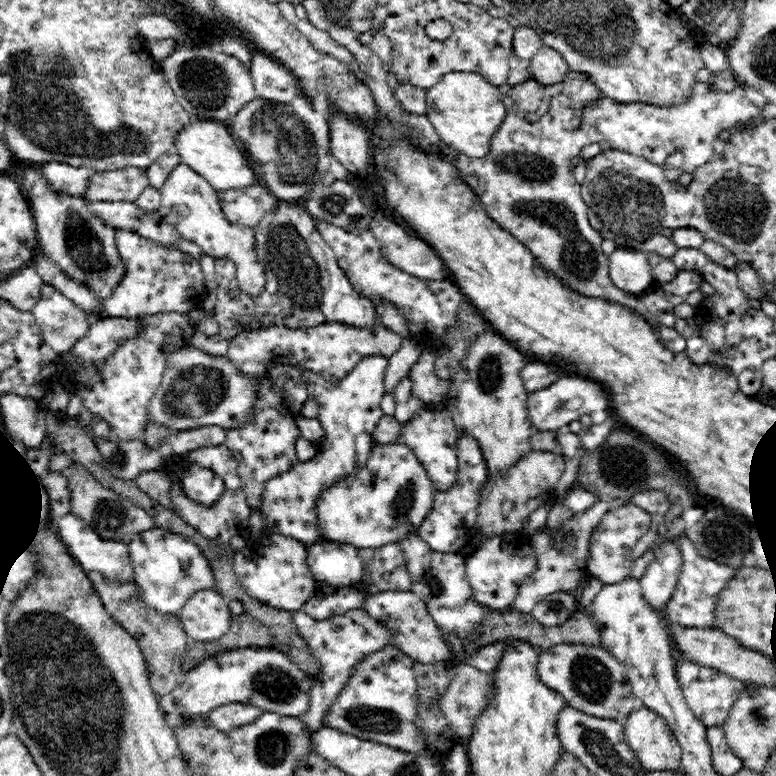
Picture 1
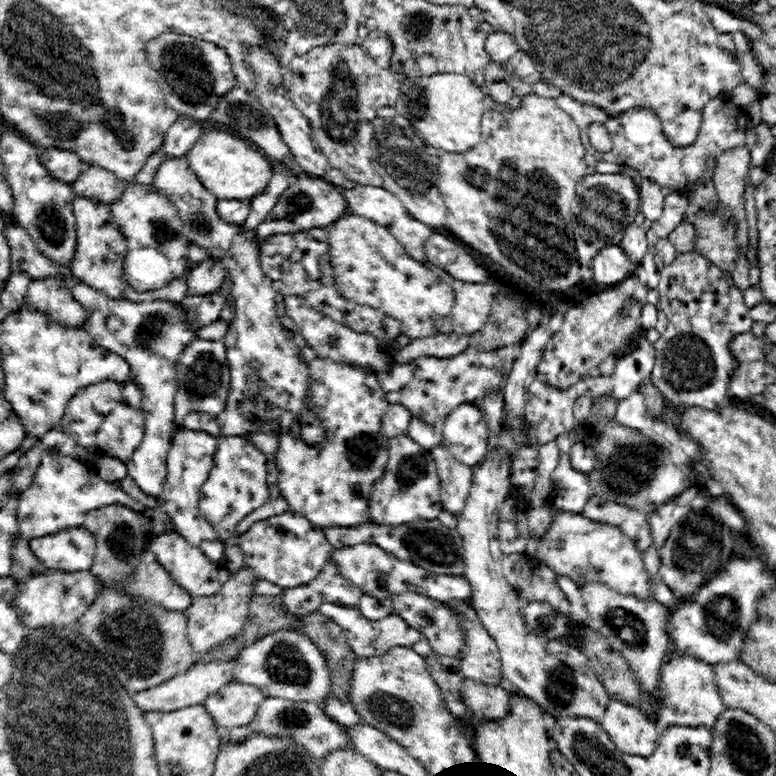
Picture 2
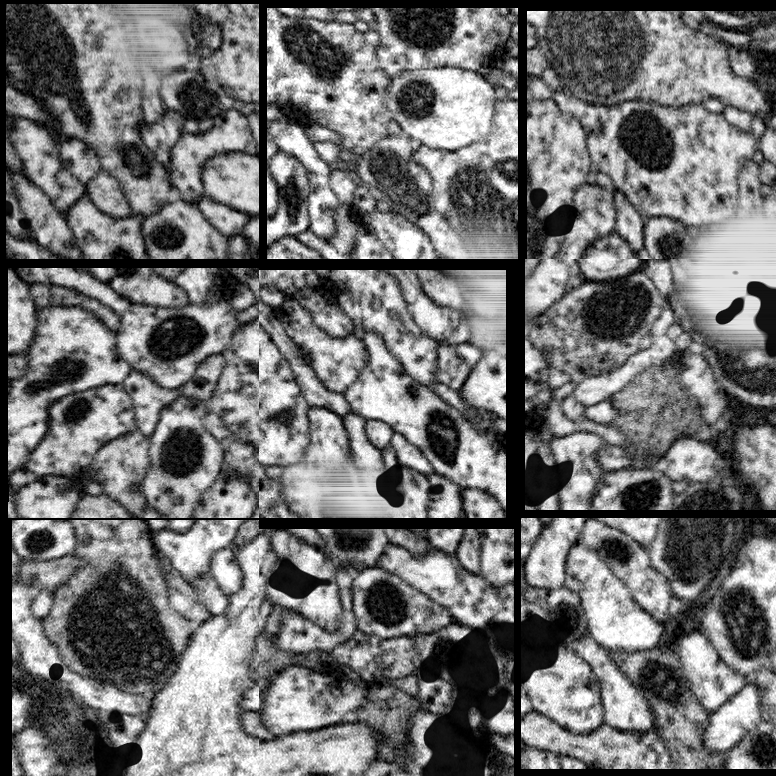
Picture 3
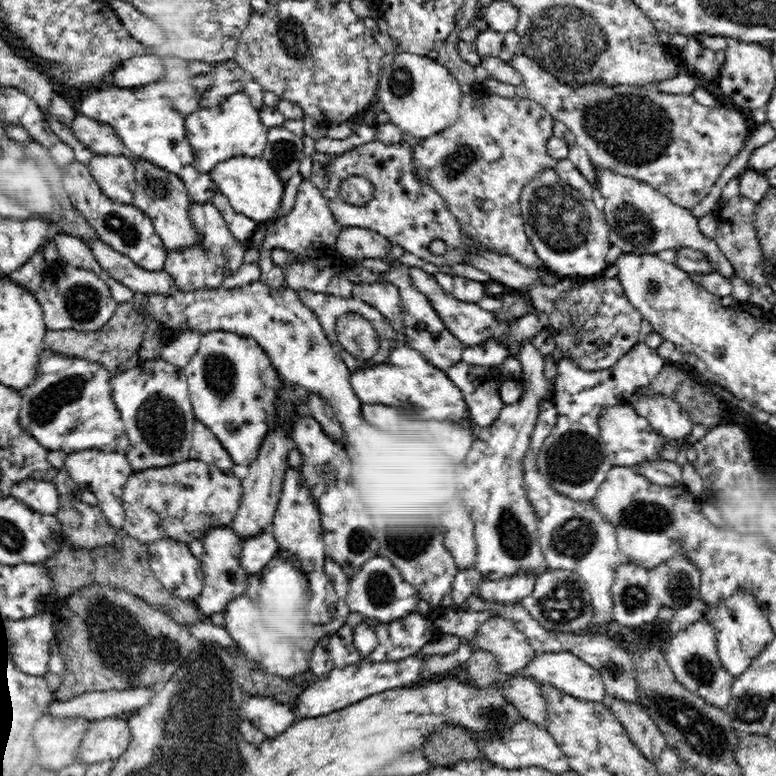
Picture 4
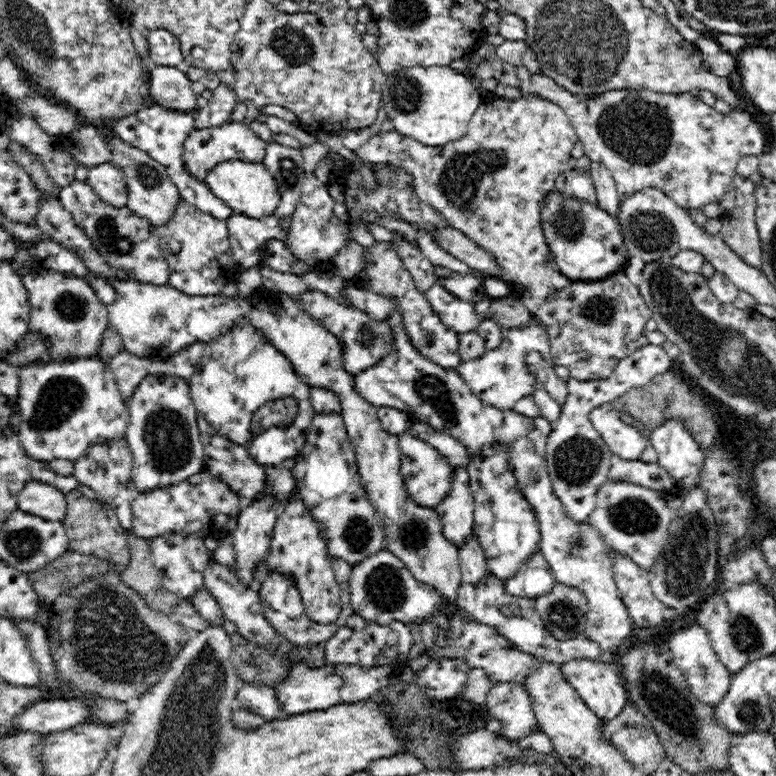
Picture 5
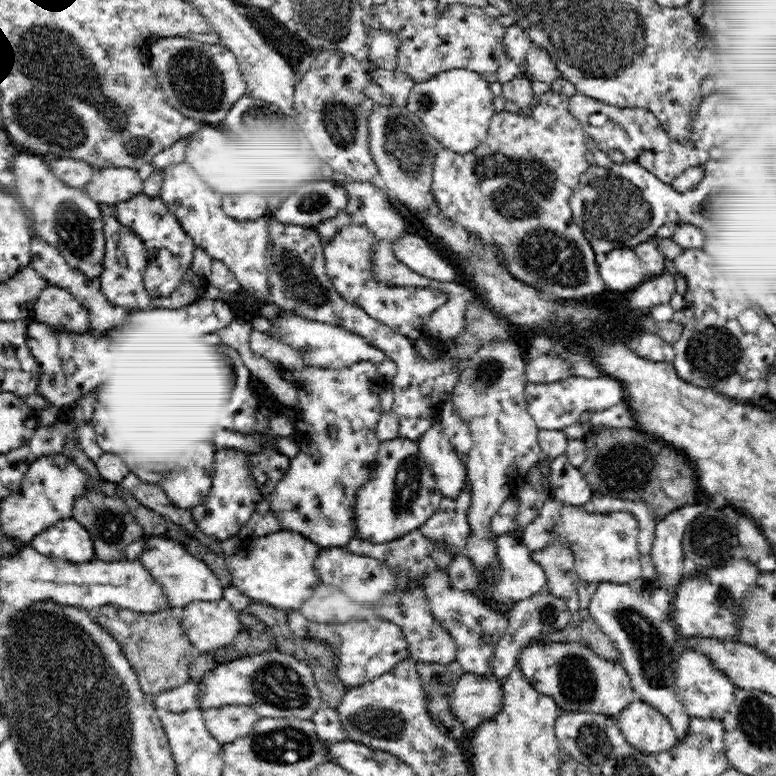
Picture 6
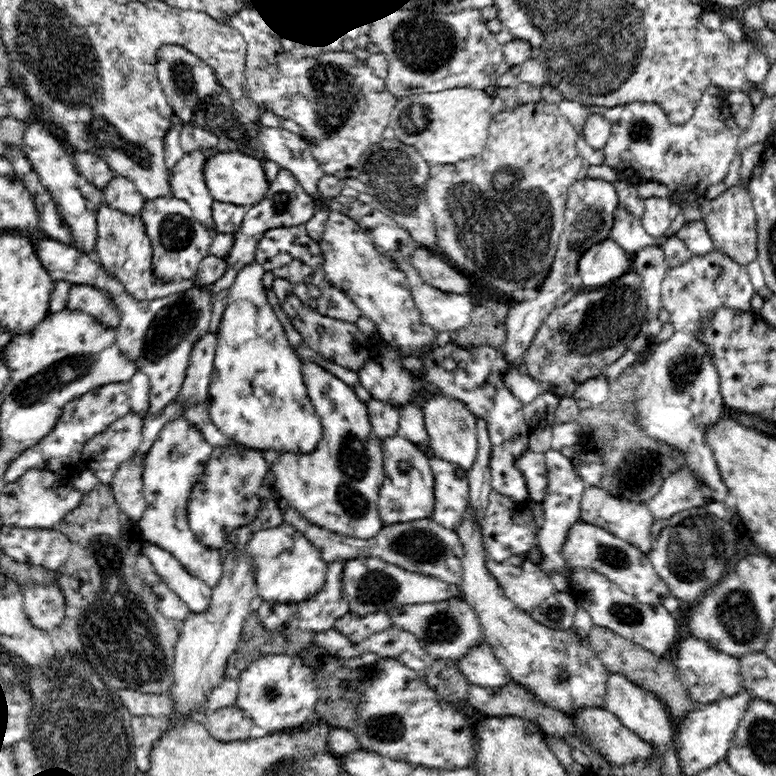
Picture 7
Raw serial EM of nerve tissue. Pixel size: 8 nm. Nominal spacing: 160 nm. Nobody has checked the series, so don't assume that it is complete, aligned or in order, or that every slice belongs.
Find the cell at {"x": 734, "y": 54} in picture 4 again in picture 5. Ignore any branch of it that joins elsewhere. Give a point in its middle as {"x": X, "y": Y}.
{"x": 762, "y": 79}

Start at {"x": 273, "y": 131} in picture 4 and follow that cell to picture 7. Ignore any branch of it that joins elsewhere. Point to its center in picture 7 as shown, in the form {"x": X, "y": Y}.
{"x": 286, "y": 205}

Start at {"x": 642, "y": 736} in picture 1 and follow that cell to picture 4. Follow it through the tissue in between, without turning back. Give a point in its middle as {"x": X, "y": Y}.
{"x": 571, "y": 675}

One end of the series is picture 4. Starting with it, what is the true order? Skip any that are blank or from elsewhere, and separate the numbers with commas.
4, 5, 3, 7, 2, 6, 1

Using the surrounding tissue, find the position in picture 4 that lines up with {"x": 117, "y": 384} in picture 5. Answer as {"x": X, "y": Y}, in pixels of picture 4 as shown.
{"x": 121, "y": 380}

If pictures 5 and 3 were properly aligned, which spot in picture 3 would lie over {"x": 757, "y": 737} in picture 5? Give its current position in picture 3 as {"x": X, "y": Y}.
{"x": 762, "y": 745}

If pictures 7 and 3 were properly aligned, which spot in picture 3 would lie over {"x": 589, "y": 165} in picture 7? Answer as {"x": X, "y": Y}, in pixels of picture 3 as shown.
{"x": 599, "y": 171}

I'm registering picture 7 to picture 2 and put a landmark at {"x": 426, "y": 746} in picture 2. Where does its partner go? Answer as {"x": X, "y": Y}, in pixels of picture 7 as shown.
{"x": 414, "y": 749}

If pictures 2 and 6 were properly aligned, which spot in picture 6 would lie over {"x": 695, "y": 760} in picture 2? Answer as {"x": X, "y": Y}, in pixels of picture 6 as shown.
{"x": 708, "y": 746}

